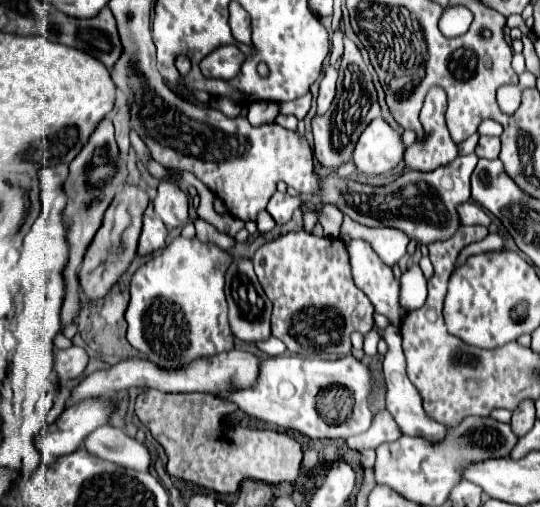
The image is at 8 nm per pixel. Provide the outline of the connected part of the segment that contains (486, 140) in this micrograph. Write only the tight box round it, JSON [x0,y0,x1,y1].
[474,136,500,160]

